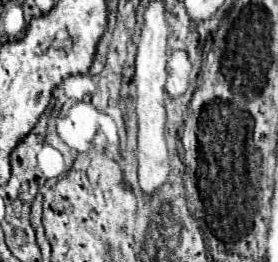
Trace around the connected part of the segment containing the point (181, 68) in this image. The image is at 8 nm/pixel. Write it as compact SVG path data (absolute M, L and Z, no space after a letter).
M173 52L167 60L167 94L169 98L179 98L187 90L187 80L191 72L191 62L185 52Z

